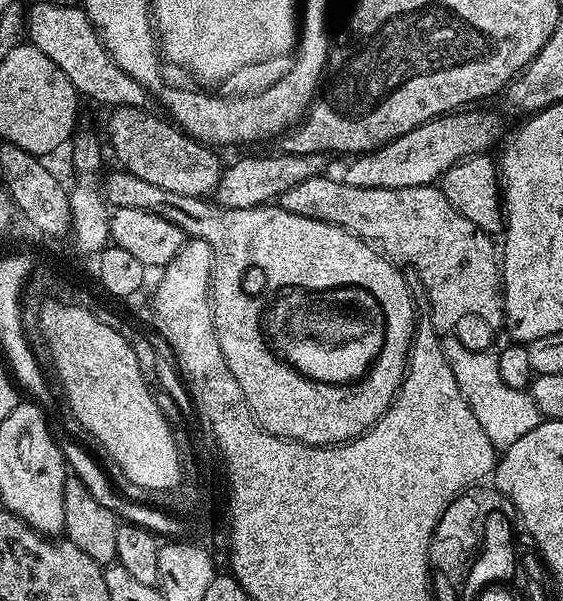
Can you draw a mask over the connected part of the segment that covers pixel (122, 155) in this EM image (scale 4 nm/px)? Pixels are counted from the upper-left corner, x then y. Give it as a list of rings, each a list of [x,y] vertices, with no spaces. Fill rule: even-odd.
[[[117,108],[109,115],[107,132],[116,158],[127,172],[175,194],[210,197],[222,176],[220,162],[212,147],[188,136],[178,125],[161,119],[142,108]]]

